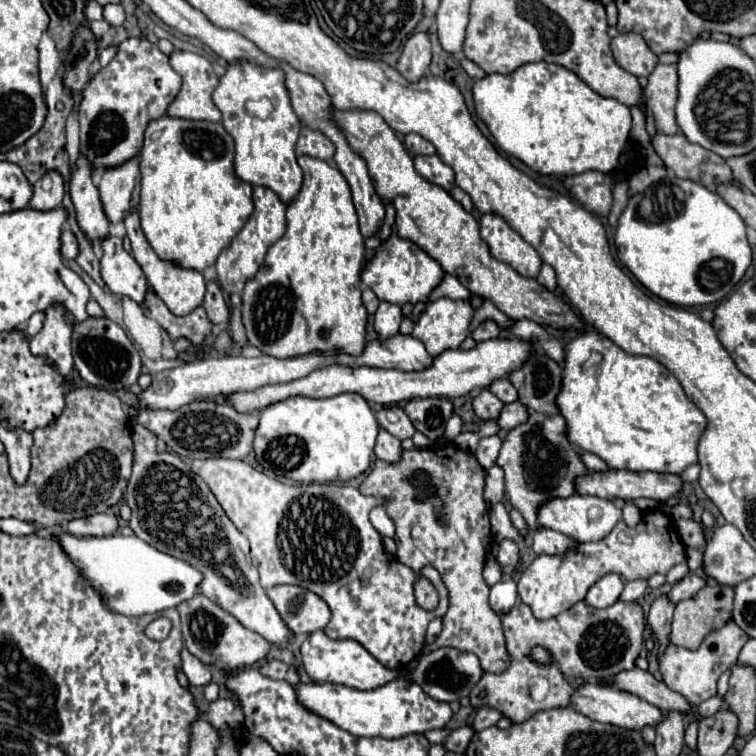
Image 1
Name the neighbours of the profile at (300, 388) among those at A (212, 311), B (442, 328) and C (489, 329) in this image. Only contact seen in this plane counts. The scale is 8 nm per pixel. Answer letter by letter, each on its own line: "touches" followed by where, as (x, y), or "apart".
A: apart
B: touches (447, 350)
C: touches (487, 340)

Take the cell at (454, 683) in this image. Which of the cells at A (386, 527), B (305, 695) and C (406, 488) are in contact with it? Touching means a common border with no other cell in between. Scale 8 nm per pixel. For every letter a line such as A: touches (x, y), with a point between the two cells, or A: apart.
A: apart
B: touches (423, 690)
C: touches (453, 648)

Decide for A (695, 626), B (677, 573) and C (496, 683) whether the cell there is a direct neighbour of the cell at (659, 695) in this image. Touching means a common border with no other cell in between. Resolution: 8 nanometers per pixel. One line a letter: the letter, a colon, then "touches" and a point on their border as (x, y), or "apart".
A: apart
B: apart
C: touches (622, 672)

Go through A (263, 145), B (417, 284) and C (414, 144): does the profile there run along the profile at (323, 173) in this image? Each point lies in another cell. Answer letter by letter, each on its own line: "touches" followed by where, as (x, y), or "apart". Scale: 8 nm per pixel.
A: touches (302, 179)
B: touches (360, 272)
C: apart

